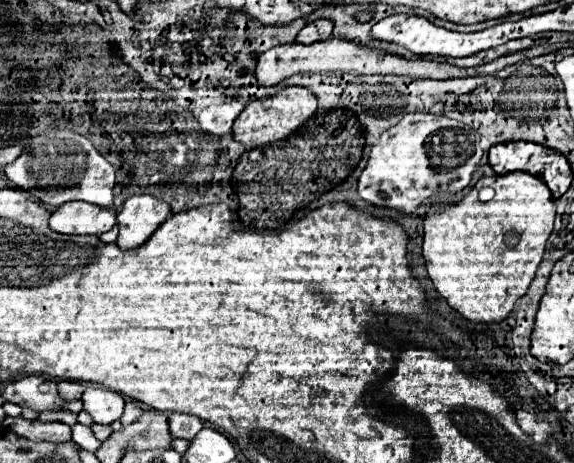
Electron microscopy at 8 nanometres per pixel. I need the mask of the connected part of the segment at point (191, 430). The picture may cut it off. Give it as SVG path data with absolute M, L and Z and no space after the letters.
M170 415L168 417L168 423L170 423L170 433L174 437L182 437L182 439L194 439L198 435L198 431L204 427L204 421L194 417L194 415Z

